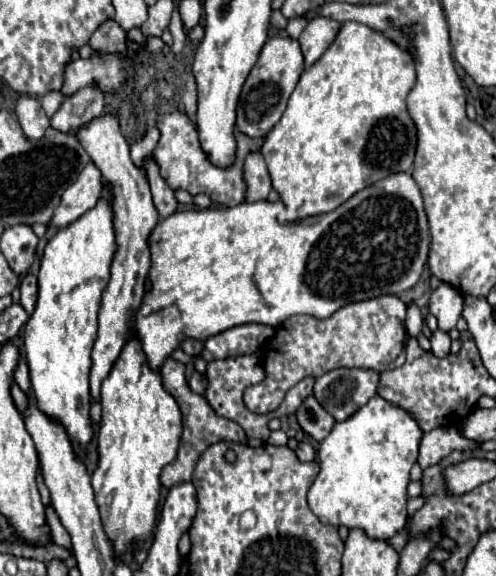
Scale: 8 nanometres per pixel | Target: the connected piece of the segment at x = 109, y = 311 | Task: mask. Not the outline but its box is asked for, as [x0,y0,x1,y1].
[76,113,160,401]

